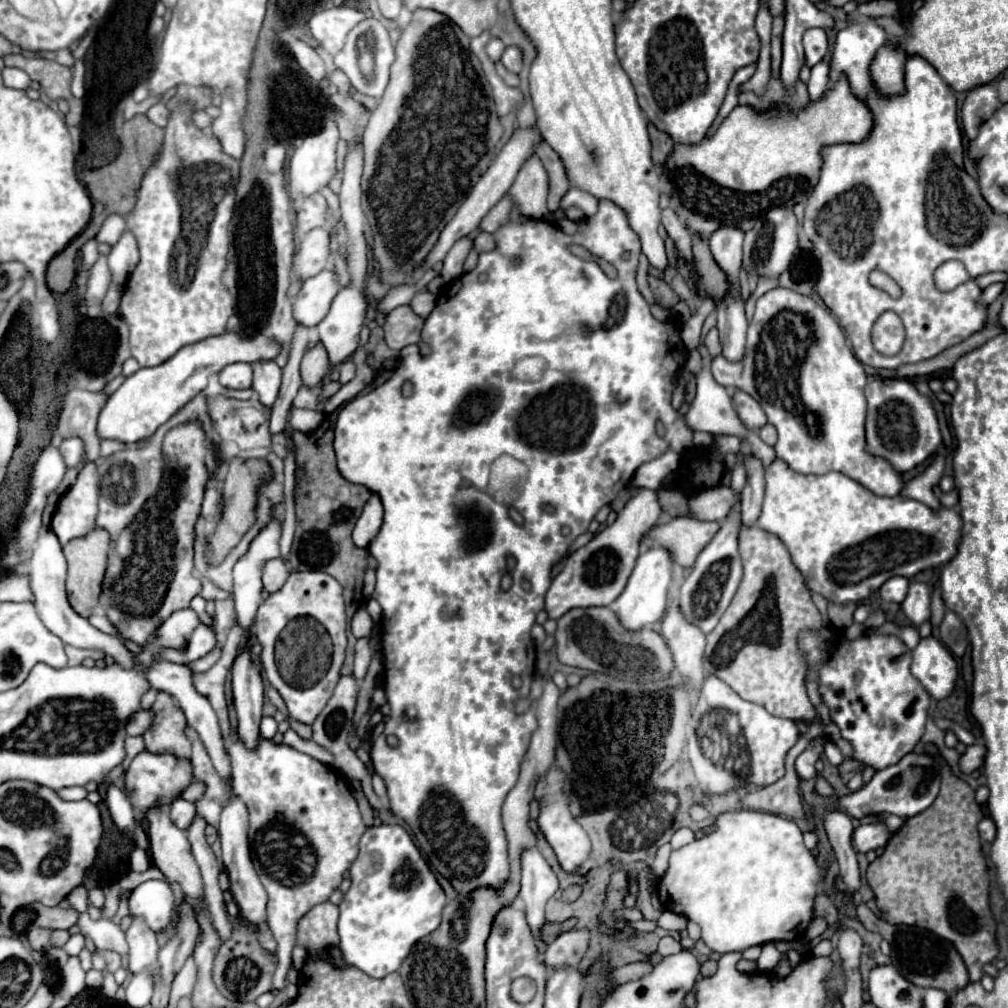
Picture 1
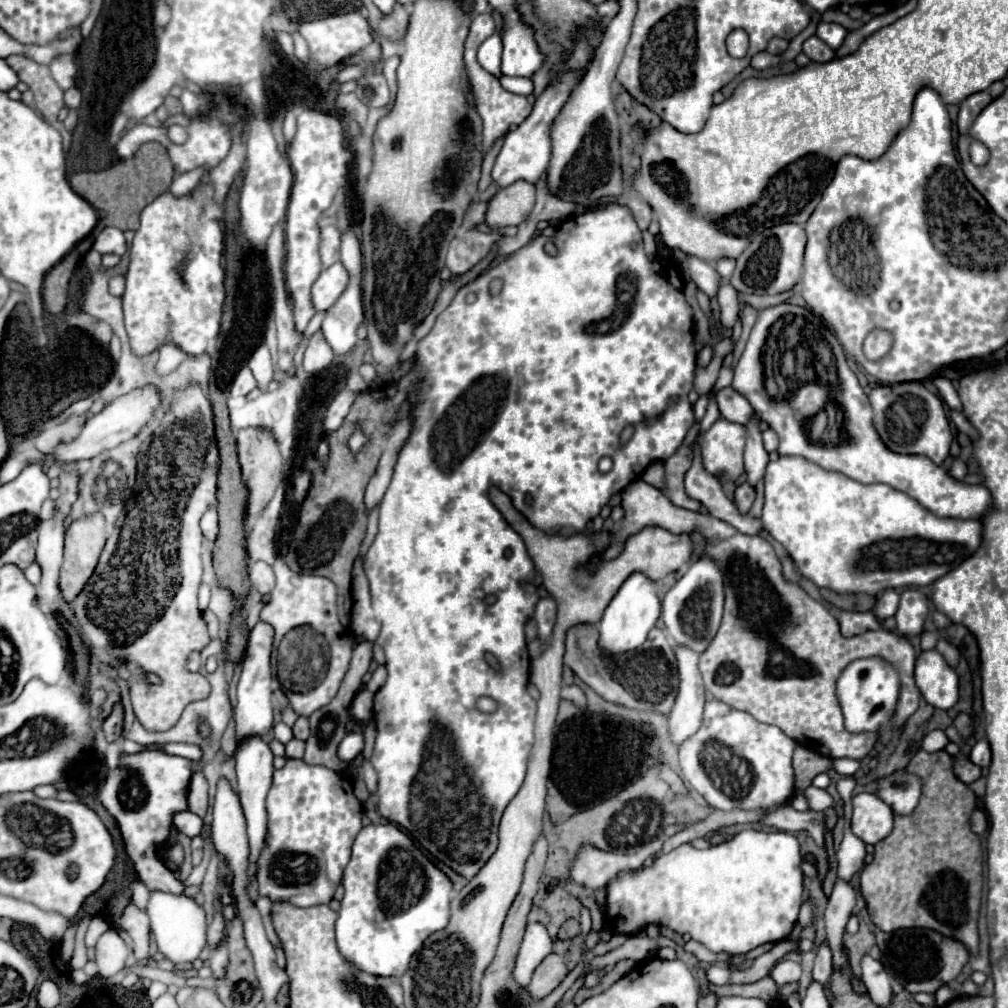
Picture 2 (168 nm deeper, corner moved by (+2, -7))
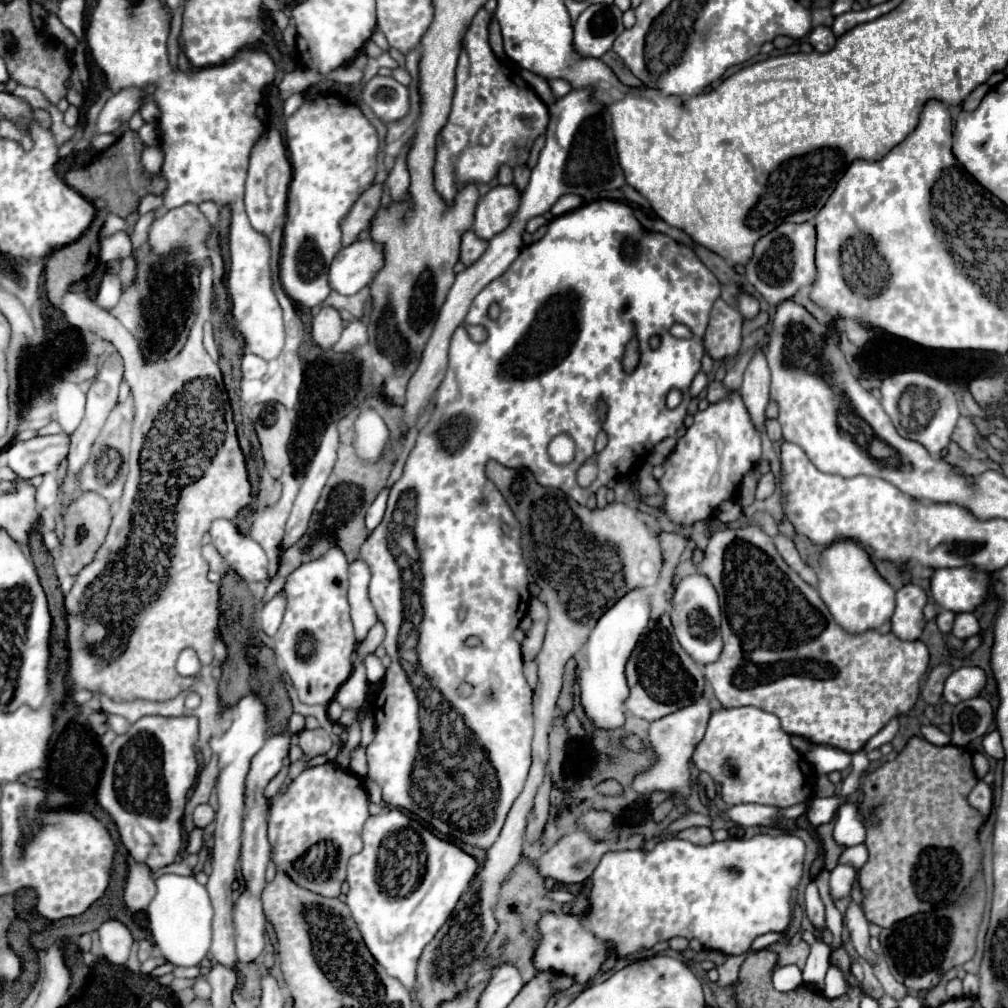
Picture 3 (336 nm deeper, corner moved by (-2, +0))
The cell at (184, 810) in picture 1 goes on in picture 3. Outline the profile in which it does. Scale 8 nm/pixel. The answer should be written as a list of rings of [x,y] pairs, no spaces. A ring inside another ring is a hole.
[[[208,803],[198,805],[194,809],[194,815],[192,817],[194,817],[194,825],[196,827],[206,827],[206,825],[210,825],[214,821],[214,809]]]

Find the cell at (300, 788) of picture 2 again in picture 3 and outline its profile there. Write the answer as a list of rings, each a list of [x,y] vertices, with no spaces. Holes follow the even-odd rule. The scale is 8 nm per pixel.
[[[332,763],[304,769],[284,795],[272,799],[268,839],[276,867],[300,887],[324,897],[338,897],[348,859],[362,851],[360,835],[368,815],[368,795],[358,777]]]

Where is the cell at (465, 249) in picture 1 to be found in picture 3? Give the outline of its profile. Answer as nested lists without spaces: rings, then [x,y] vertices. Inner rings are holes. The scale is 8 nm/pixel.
[[[468,231],[468,233],[462,237],[462,253],[460,253],[460,261],[462,261],[466,267],[472,265],[474,261],[478,261],[478,259],[482,257],[482,253],[486,251],[486,247],[488,247],[486,241],[478,239],[478,237],[474,235],[474,231]]]

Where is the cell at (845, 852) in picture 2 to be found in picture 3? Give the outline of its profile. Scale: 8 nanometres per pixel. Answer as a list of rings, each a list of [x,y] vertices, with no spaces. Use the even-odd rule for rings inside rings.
[[[836,865],[830,871],[830,897],[832,899],[848,897],[854,881],[856,881],[856,871],[850,865]]]

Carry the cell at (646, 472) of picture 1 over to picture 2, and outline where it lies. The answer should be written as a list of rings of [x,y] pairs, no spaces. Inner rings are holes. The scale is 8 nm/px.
[[[698,456],[686,472],[684,484],[690,498],[702,502],[712,516],[732,524],[742,534],[758,534],[760,530],[766,530],[786,548],[804,578],[814,582],[818,588],[828,588],[836,594],[878,596],[886,588],[932,584],[934,580],[942,578],[946,572],[962,564],[968,556],[972,556],[980,544],[982,534],[982,524],[978,520],[940,518],[920,506],[908,494],[898,492],[886,484],[860,484],[846,478],[844,474],[824,470],[818,464],[806,462],[798,456],[780,456],[776,462],[768,464],[764,476],[764,508],[760,518],[740,516],[730,498],[722,492],[722,484],[718,482],[718,478],[704,470]]]

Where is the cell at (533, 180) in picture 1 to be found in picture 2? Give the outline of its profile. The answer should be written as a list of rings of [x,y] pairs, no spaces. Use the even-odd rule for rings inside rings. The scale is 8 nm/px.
[[[514,182],[508,188],[494,194],[488,204],[486,224],[490,228],[500,226],[518,226],[524,222],[536,204],[536,184],[532,182]]]

